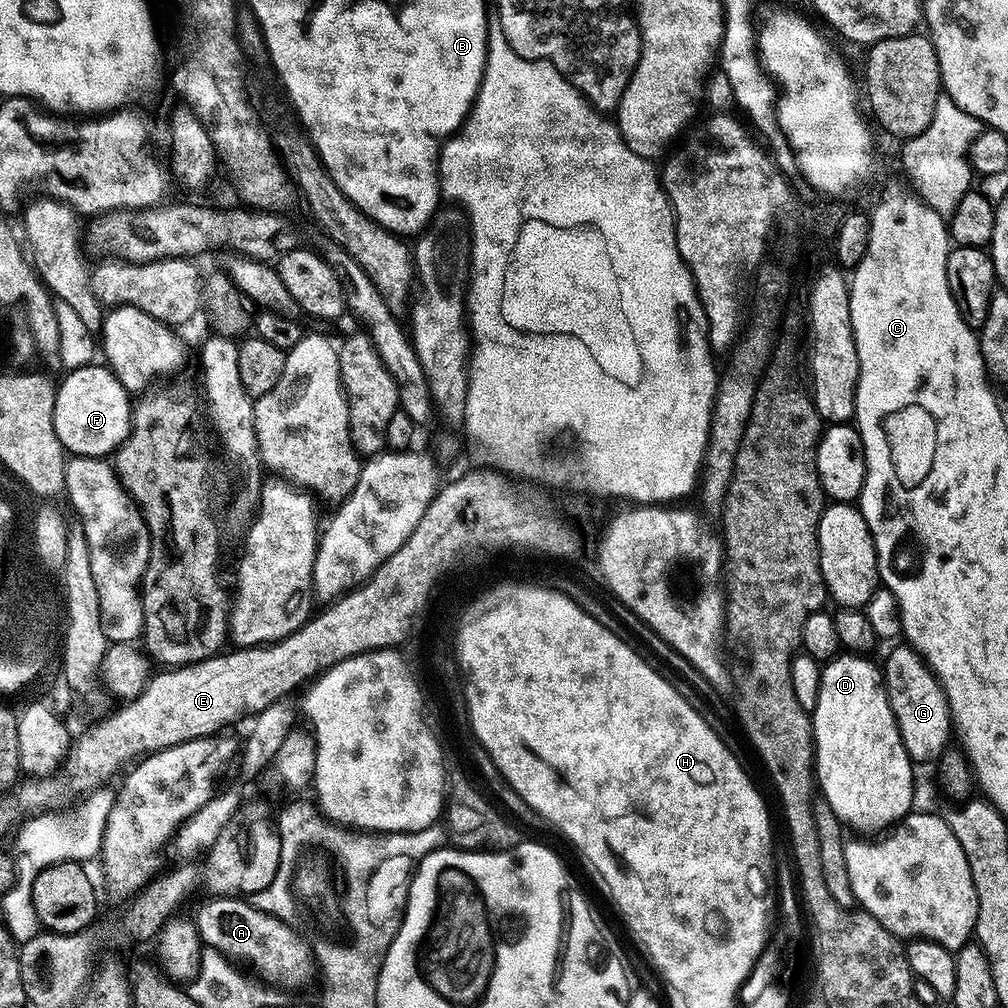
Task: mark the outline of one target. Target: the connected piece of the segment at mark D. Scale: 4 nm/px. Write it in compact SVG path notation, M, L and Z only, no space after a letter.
M840 654L827 661L820 669L818 706L810 714L812 717L812 734L814 737L814 776L818 781L819 795L830 806L830 810L834 810L834 814L840 819L841 824L847 826L849 829L857 828L860 831L857 833L860 834L876 834L868 832L876 832L879 828L884 827L884 829L887 829L889 826L895 825L901 818L907 816L909 812L913 811L912 768L914 768L914 762L906 754L906 746L902 746L898 722L894 718L894 710L890 710L890 702L884 689L884 678L881 669L877 665L875 668L870 661L864 659L868 658L860 654Z

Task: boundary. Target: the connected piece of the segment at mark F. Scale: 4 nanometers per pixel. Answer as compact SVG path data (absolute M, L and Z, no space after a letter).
M91 362L82 368L71 369L68 377L59 381L56 389L56 401L54 402L54 430L62 442L62 446L72 456L94 456L97 458L108 458L115 453L116 449L128 439L132 433L132 413L134 411L133 401L130 394L122 386L122 382L113 374L111 368L99 366Z

